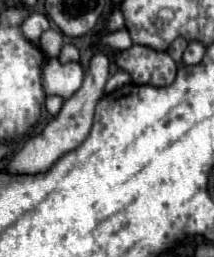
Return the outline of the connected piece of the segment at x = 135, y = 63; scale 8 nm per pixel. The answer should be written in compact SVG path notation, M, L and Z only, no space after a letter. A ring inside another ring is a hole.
M133 44L127 50L115 52L115 64L129 72L135 84L167 86L177 74L177 64L167 52L157 52L141 44Z

